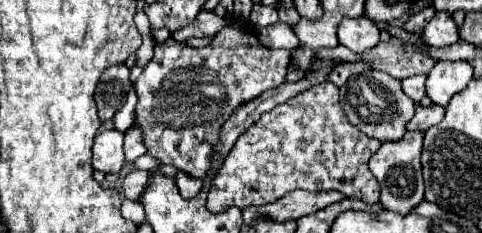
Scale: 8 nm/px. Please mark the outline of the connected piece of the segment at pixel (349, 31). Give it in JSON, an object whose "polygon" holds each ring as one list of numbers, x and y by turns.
{"polygon":[[366,16,346,18,338,26,338,42,356,54,362,54,380,42,380,30]]}

